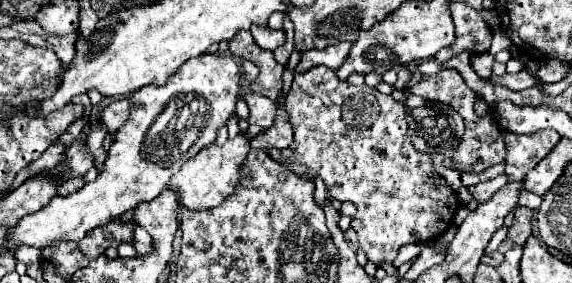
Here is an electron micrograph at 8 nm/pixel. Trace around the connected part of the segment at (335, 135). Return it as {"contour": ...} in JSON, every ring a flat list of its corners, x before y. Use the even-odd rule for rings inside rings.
{"contour":[[316,66,294,76,292,88,286,96,286,112,290,114,294,142,280,152,270,150,270,158,300,176,310,176,312,180,320,176,332,198,340,202,352,202,356,206,358,212,352,216,350,226,356,230,358,244,370,262,376,266,382,262,392,262,400,246,410,242,432,242,452,224,452,218,458,210,458,196,434,170,430,154,416,152,406,136,406,104,394,102,392,96,380,94,372,88,362,92,360,86,340,80,334,70]]}

